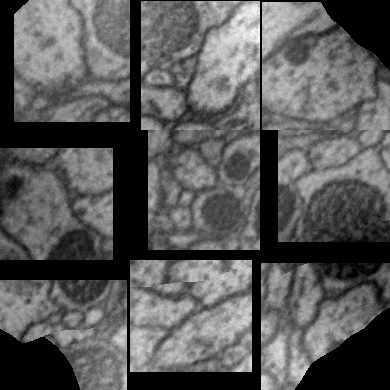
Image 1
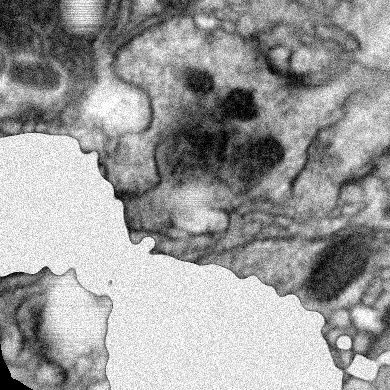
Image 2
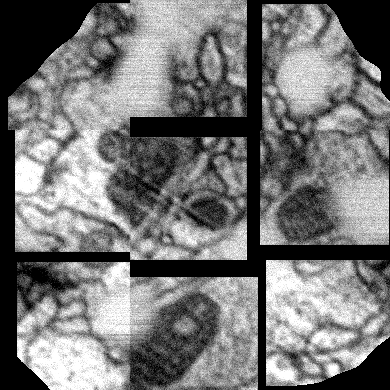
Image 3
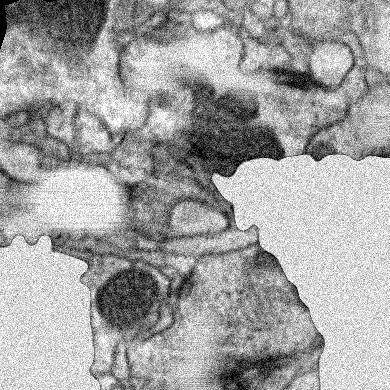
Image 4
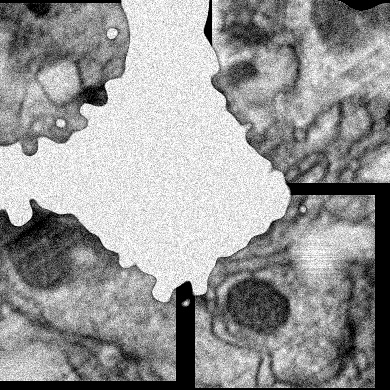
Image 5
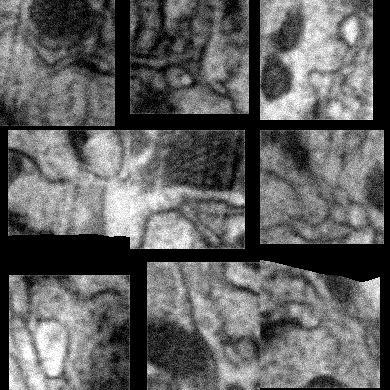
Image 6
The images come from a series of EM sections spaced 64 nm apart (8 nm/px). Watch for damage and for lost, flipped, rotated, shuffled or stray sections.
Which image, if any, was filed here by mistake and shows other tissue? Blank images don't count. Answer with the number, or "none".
1

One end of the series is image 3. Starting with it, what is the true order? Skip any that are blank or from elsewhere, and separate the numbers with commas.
3, 5, 4, 6, 2

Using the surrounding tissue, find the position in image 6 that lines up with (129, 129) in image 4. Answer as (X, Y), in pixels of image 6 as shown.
(234, 100)

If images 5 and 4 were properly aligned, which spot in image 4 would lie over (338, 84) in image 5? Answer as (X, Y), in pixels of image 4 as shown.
(79, 84)

